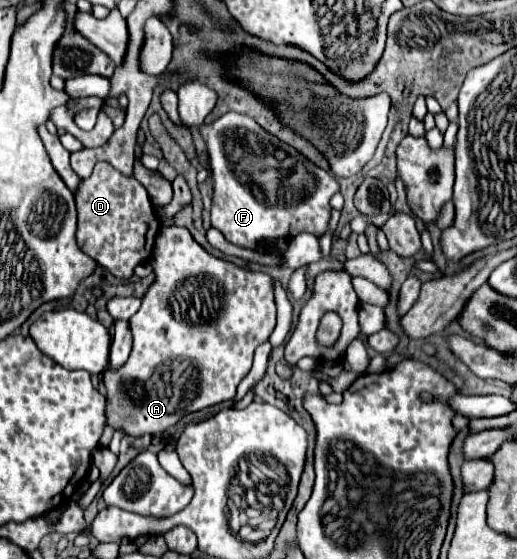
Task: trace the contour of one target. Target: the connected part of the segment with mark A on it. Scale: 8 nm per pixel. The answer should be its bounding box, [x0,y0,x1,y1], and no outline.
[104,226,276,436]

